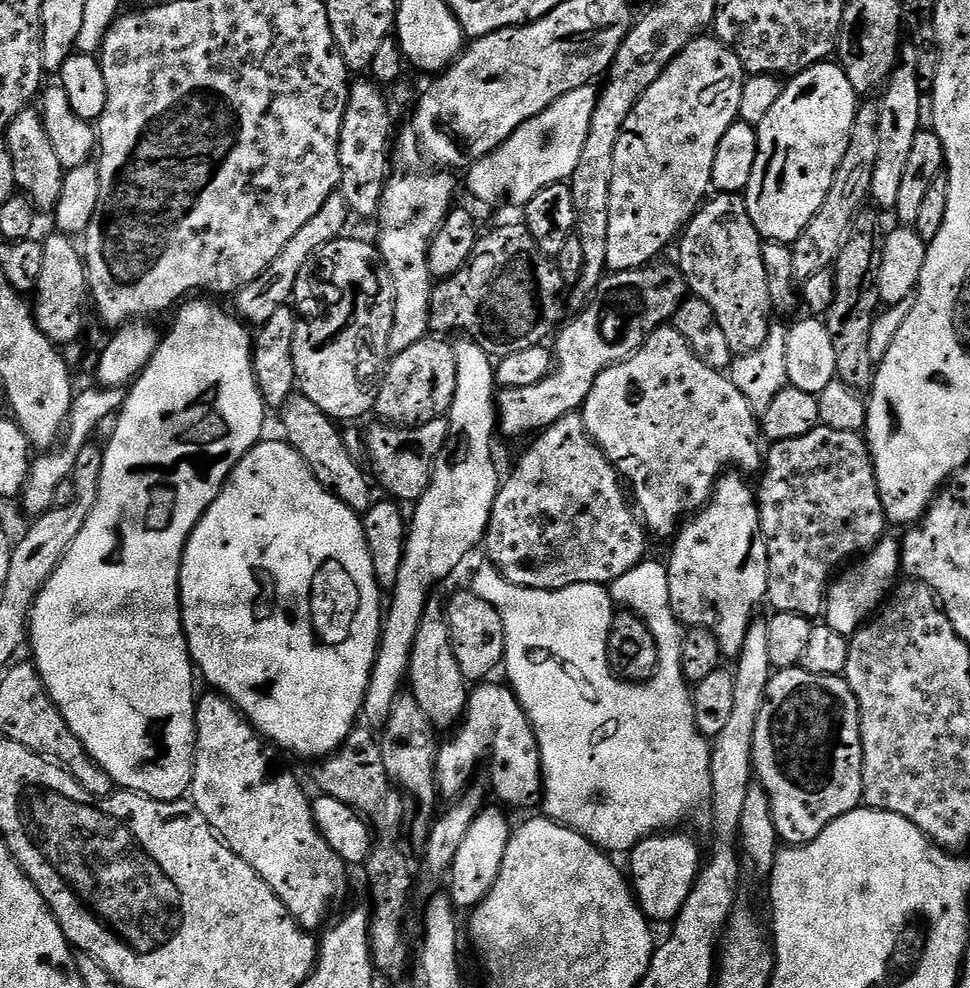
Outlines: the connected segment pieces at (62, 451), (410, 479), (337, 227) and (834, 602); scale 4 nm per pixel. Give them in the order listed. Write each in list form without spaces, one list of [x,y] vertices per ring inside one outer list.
[[[91,386],[85,392],[77,391],[72,398],[70,414],[66,421],[66,427],[62,433],[62,439],[51,450],[44,450],[40,456],[31,461],[28,469],[28,481],[22,489],[22,508],[29,517],[37,518],[44,512],[51,512],[54,507],[54,490],[62,486],[62,482],[70,479],[74,470],[74,462],[78,462],[78,454],[84,448],[89,447],[88,436],[95,435],[99,422],[107,415],[117,415],[120,407],[124,405],[126,395],[124,388],[102,388]]]
[[[447,419],[431,420],[415,426],[393,426],[383,422],[366,432],[366,457],[372,463],[371,475],[397,502],[415,502],[426,494],[432,481],[432,468],[448,437]]]
[[[339,190],[332,192],[330,198],[326,198],[322,210],[318,210],[318,214],[314,214],[314,218],[310,218],[310,222],[306,222],[306,226],[302,226],[302,230],[298,230],[294,238],[290,238],[289,244],[278,253],[278,258],[274,258],[274,262],[270,262],[270,266],[266,266],[266,270],[258,274],[254,282],[250,282],[250,286],[241,288],[235,293],[234,300],[236,300],[237,308],[235,311],[239,319],[249,325],[253,324],[252,326],[270,322],[270,317],[278,310],[285,308],[295,297],[296,283],[302,274],[302,266],[306,266],[306,262],[315,258],[318,250],[341,239],[345,235],[344,227],[347,226],[348,220],[350,221],[350,213],[346,198]]]
[[[885,536],[855,564],[851,565],[829,587],[828,599],[825,601],[824,620],[846,637],[851,637],[883,605],[893,591],[896,576],[901,573],[901,543],[891,536]]]

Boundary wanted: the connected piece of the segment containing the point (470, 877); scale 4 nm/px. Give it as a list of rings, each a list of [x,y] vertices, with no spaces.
[[[485,806],[474,818],[474,826],[466,834],[450,869],[453,904],[460,910],[471,910],[485,900],[502,870],[502,858],[506,858],[506,846],[512,837],[513,825],[499,812],[499,807]]]

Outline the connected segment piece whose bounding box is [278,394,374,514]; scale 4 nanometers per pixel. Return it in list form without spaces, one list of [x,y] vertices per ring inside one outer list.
[[[294,394],[279,409],[280,424],[284,427],[283,439],[295,450],[298,455],[310,466],[317,482],[328,492],[332,492],[346,506],[350,506],[358,514],[363,514],[372,507],[373,497],[368,497],[368,480],[364,472],[359,468],[357,457],[350,454],[350,450],[344,444],[344,435],[339,428],[337,421],[332,420],[310,398]]]

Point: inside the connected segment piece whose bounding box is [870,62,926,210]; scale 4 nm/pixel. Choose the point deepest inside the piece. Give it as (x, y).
(901, 114)

